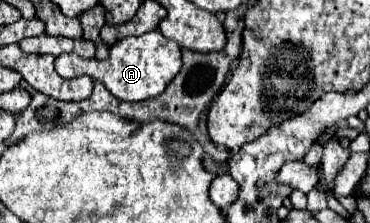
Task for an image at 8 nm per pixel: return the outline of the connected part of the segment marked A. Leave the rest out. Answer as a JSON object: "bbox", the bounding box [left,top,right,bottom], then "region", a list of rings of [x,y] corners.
{"bbox":[56,31,182,101],"region":[[[160,31],[144,33],[138,37],[126,37],[110,47],[110,55],[104,61],[84,59],[80,55],[58,55],[56,73],[64,79],[88,75],[94,81],[100,81],[116,99],[120,101],[146,101],[160,95],[166,85],[176,77],[182,67],[182,49],[172,39],[166,39]]]}

